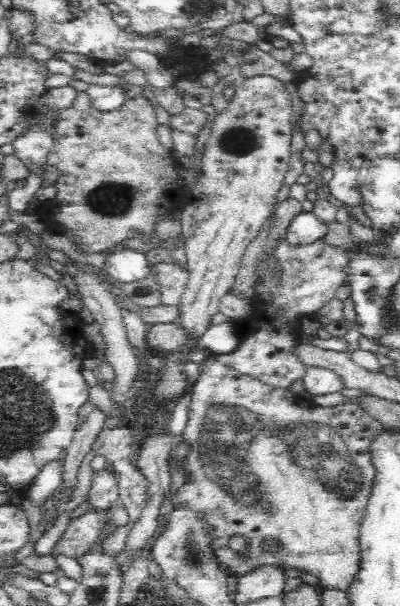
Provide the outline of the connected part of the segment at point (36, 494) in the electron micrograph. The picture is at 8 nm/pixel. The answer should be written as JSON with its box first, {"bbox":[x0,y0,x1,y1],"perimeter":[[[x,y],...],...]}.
{"bbox":[24,460,64,507],"perimeter":[[[61,460],[47,462],[34,479],[34,485],[24,496],[33,501],[35,506],[41,507],[44,499],[49,497],[62,484],[64,463]]]}

